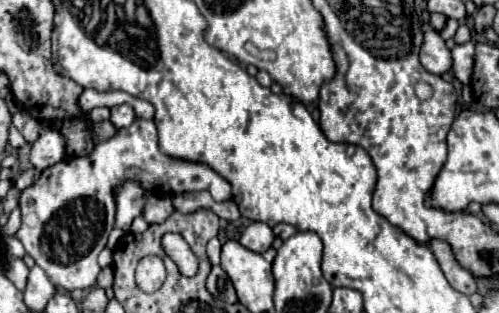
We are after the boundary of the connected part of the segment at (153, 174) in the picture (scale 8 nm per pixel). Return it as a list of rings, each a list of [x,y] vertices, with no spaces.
[[[134,119],[130,127],[118,129],[114,137],[96,143],[90,155],[66,157],[44,169],[38,181],[20,193],[22,221],[16,237],[54,285],[70,293],[74,289],[88,289],[96,283],[100,273],[98,255],[114,229],[116,189],[126,181],[136,181],[156,195],[162,191],[168,195],[208,191],[214,201],[228,201],[232,197],[230,183],[208,165],[164,155],[158,147],[154,121]]]

